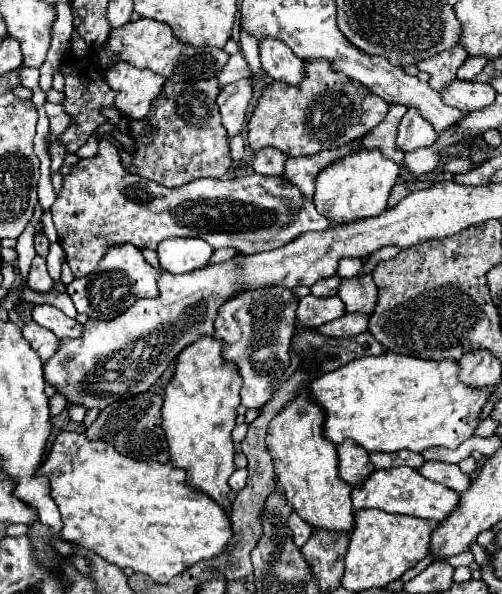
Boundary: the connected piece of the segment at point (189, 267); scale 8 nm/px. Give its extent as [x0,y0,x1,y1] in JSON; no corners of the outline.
[158,238,212,274]

